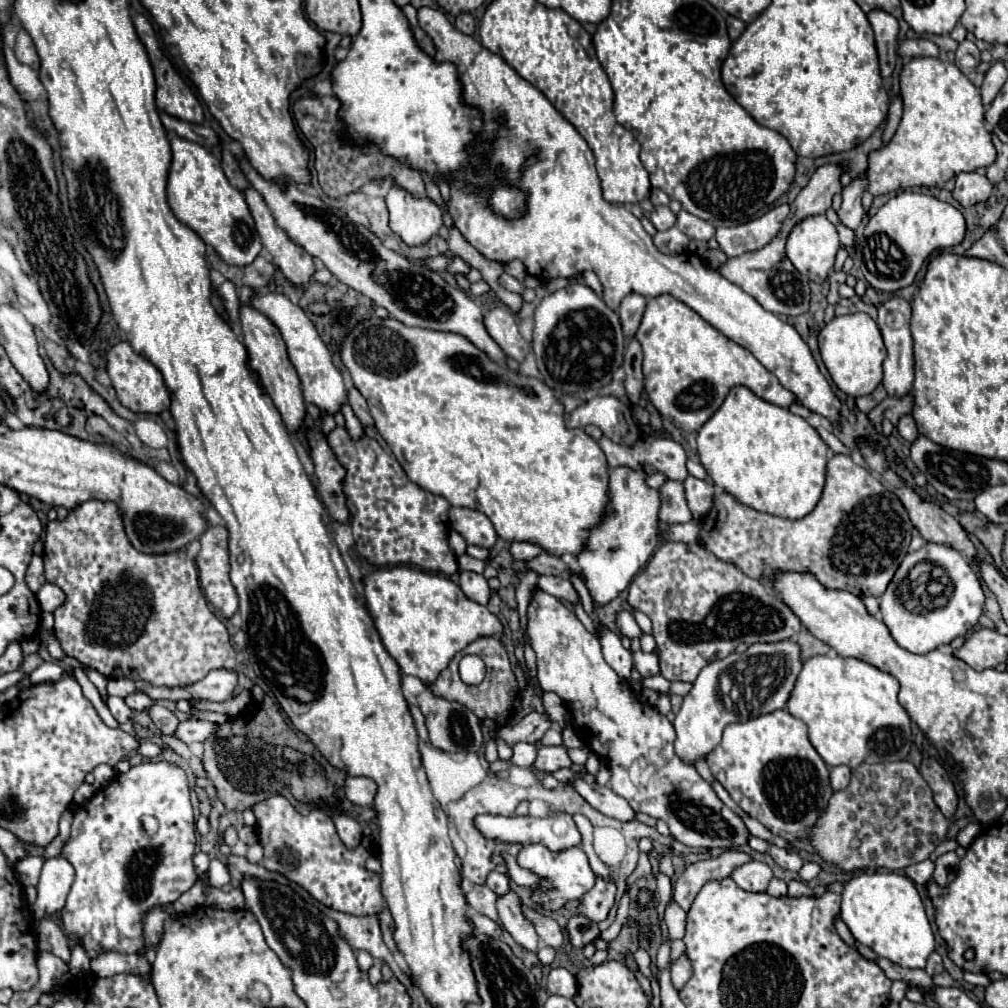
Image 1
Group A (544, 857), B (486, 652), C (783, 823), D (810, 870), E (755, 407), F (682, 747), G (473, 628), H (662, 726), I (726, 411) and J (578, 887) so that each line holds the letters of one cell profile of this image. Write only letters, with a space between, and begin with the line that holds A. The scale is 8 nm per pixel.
A J
B
C
D
E I
F
G
H

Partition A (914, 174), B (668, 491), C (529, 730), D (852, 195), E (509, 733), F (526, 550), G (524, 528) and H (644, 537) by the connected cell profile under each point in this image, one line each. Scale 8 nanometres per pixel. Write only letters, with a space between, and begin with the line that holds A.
A
B
C E
D
F
G
H

